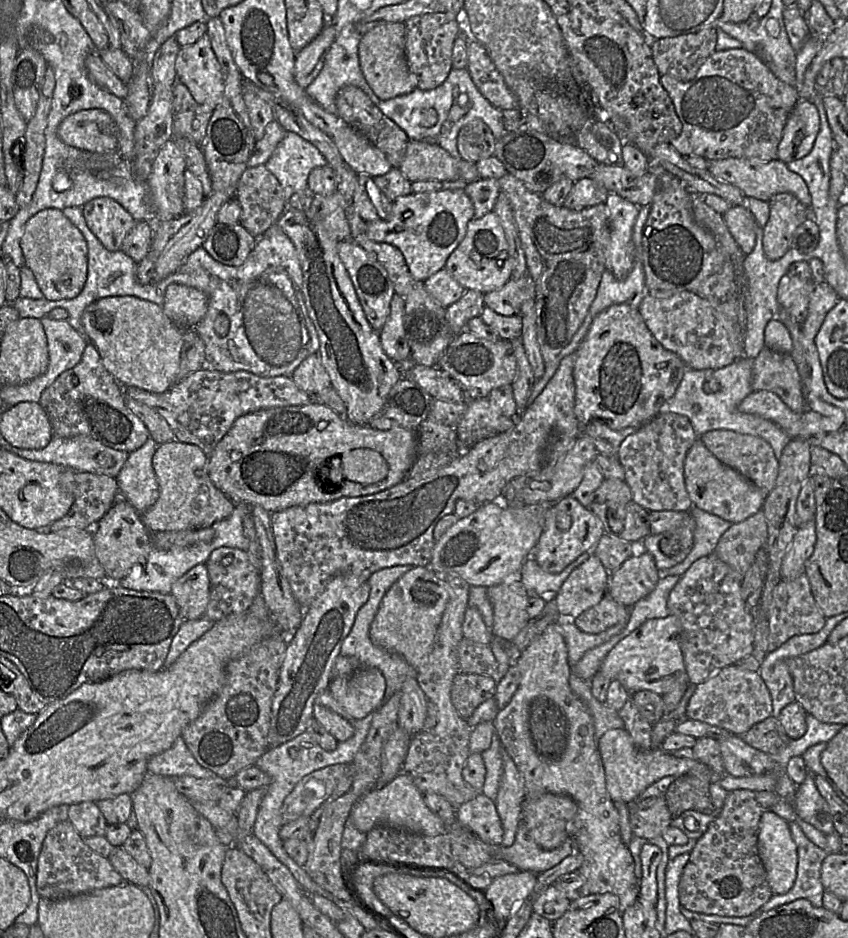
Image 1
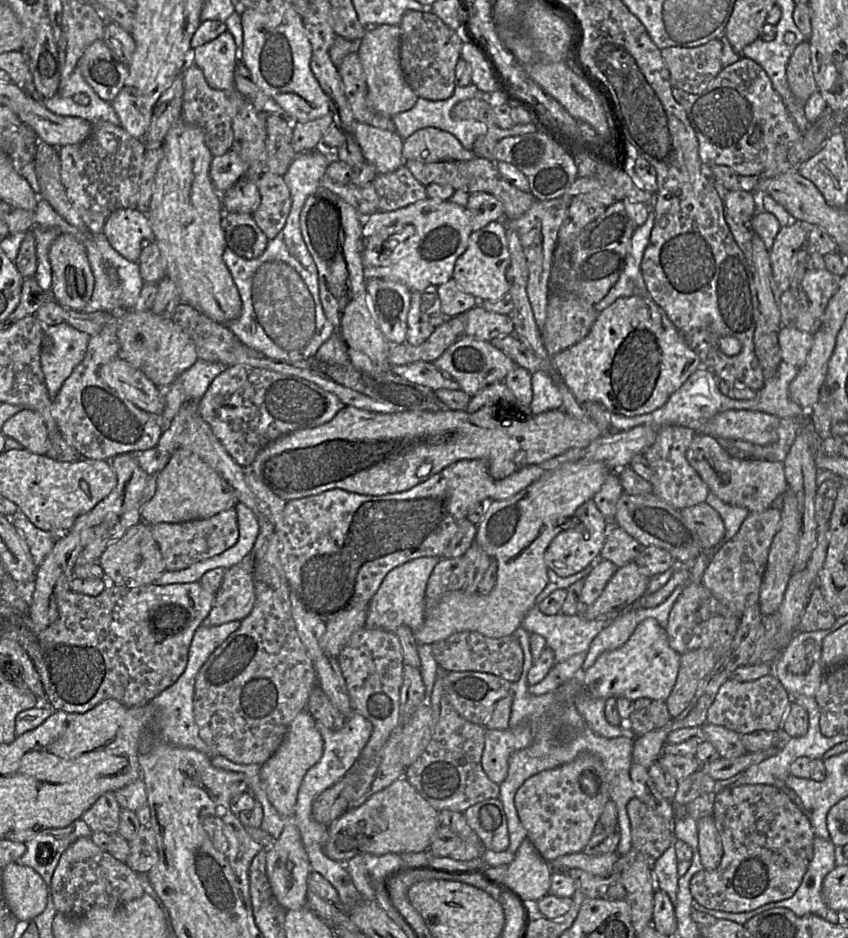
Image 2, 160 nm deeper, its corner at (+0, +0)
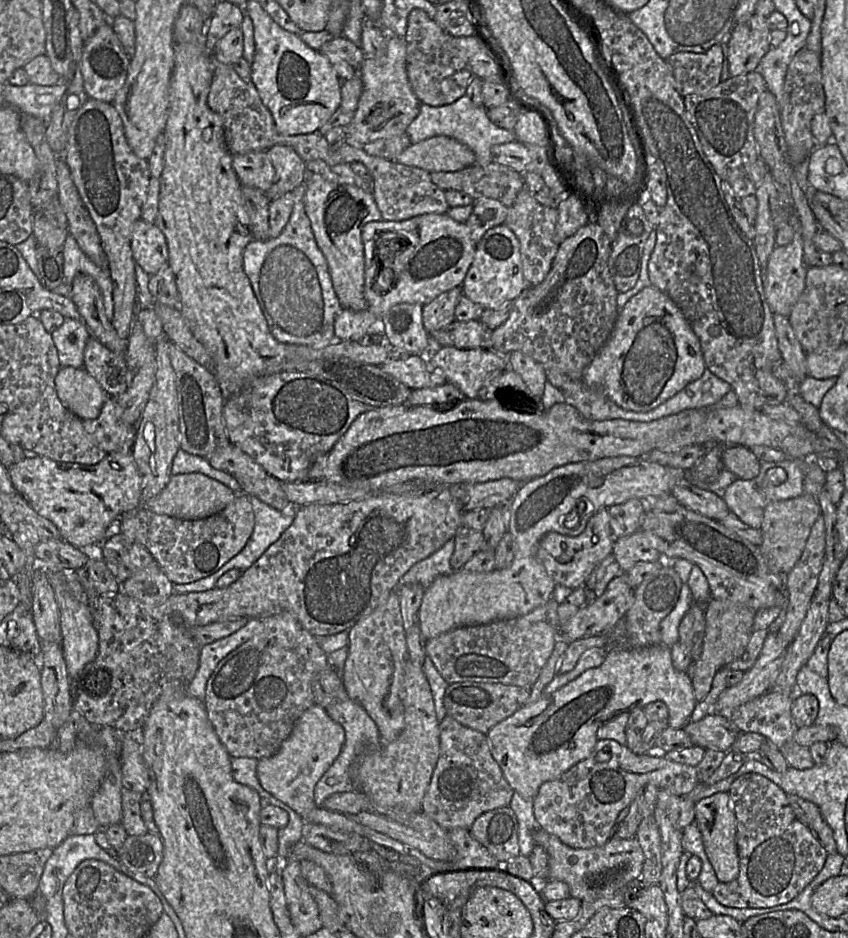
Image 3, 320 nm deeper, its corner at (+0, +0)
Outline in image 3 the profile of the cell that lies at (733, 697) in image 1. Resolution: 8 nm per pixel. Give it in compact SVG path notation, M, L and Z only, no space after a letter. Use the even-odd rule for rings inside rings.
M770 689L765 694L733 710L728 718L740 732L759 733L773 742L781 751L789 766L799 770L810 769L815 763L809 747L799 745L794 739L799 727L797 727L792 717L793 701L794 696Z

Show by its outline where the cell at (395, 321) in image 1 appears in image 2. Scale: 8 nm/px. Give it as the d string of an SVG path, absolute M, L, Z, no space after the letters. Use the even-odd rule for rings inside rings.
M437 286L412 291L407 315L406 343L412 346L423 343L446 318L448 317L441 311Z

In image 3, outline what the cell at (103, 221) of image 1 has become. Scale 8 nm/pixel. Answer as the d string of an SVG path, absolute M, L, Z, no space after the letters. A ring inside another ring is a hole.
M137 220L133 227L131 249L135 262L150 276L168 266L168 245L163 232L155 225Z

